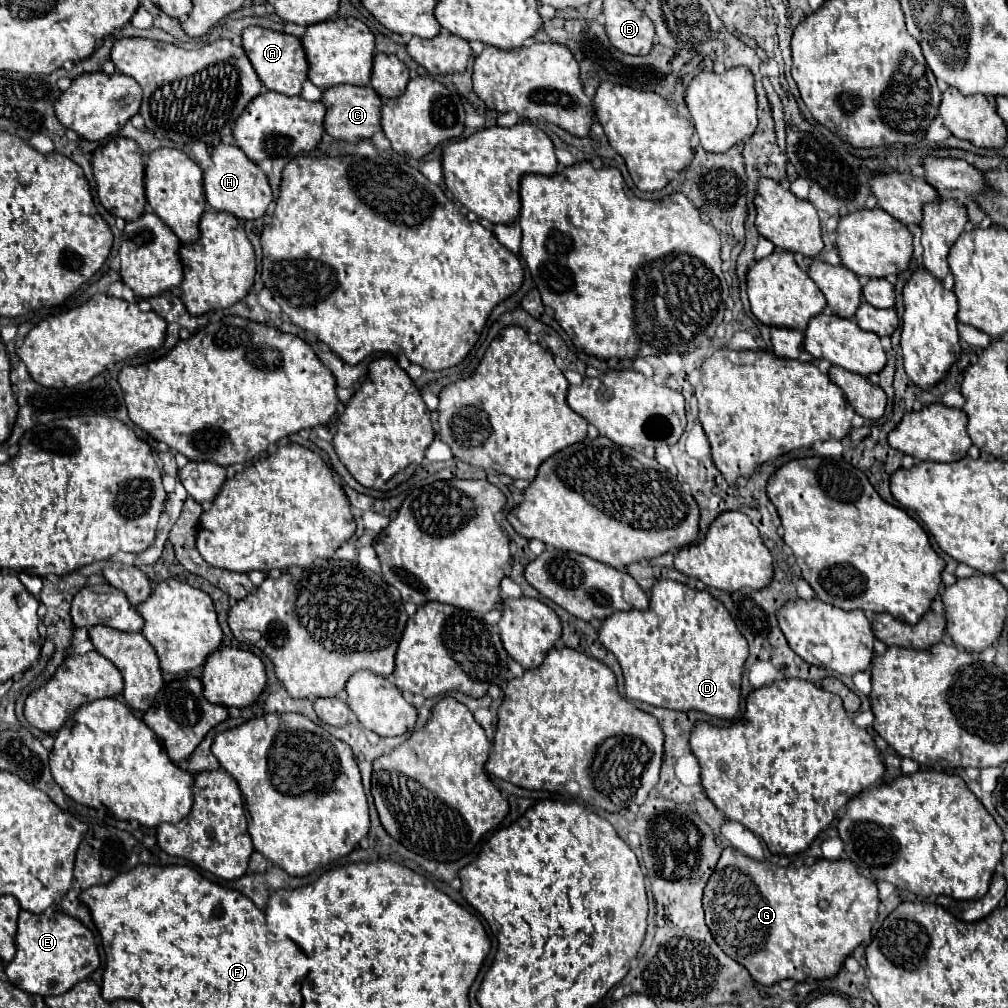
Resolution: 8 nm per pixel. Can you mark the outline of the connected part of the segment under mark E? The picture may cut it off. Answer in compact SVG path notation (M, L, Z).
M47 909L41 915L19 911L15 947L17 953L13 961L5 965L7 979L21 991L41 997L69 991L73 985L87 979L101 963L93 933L83 923L57 909Z

